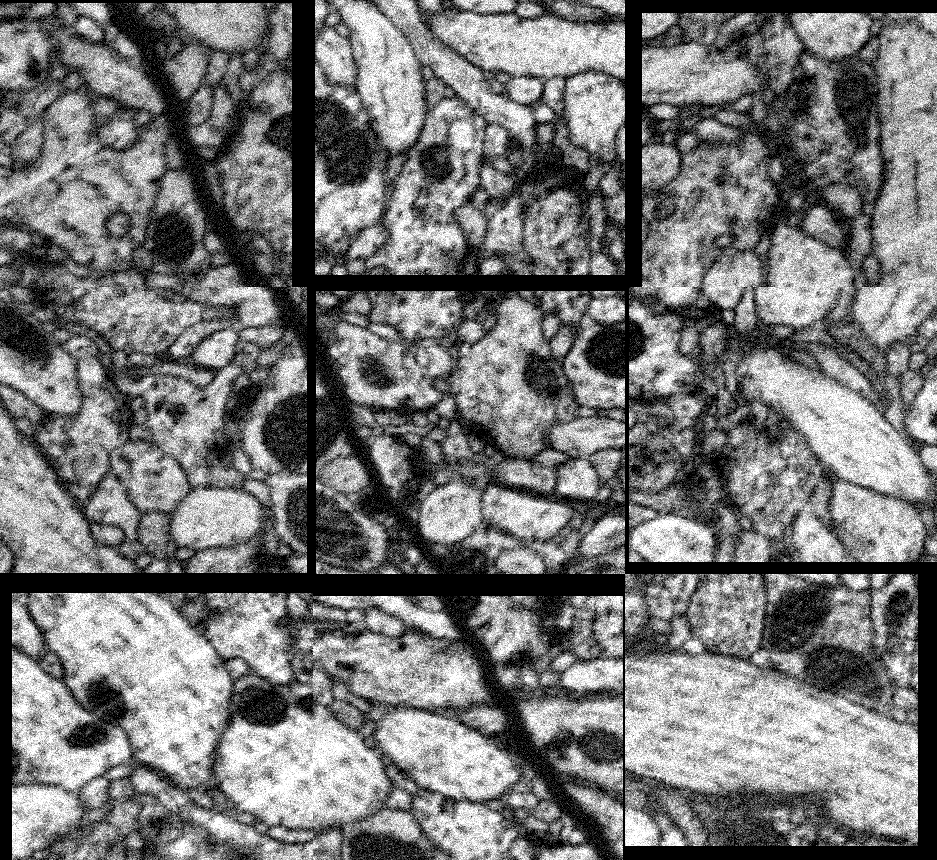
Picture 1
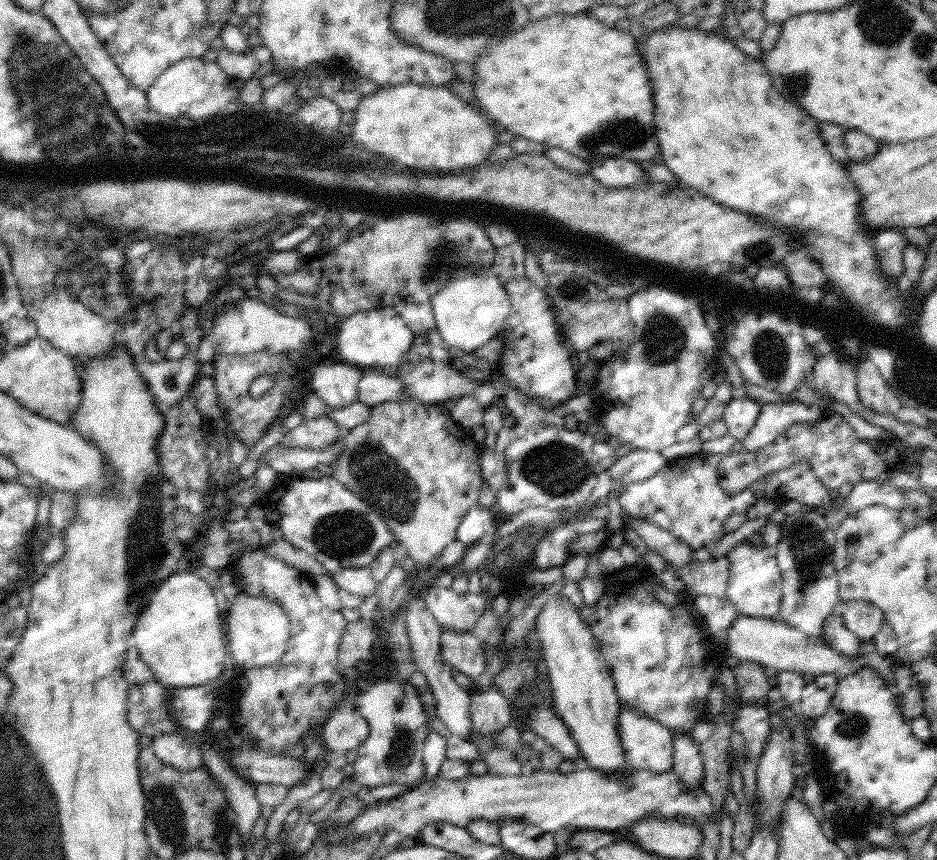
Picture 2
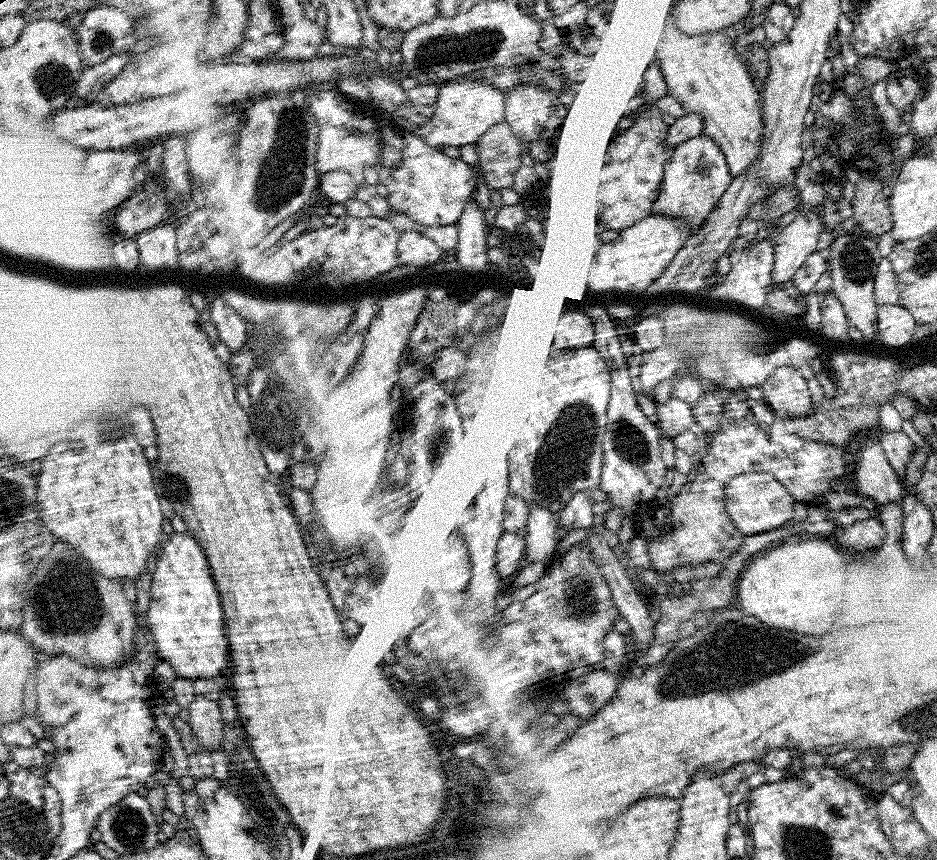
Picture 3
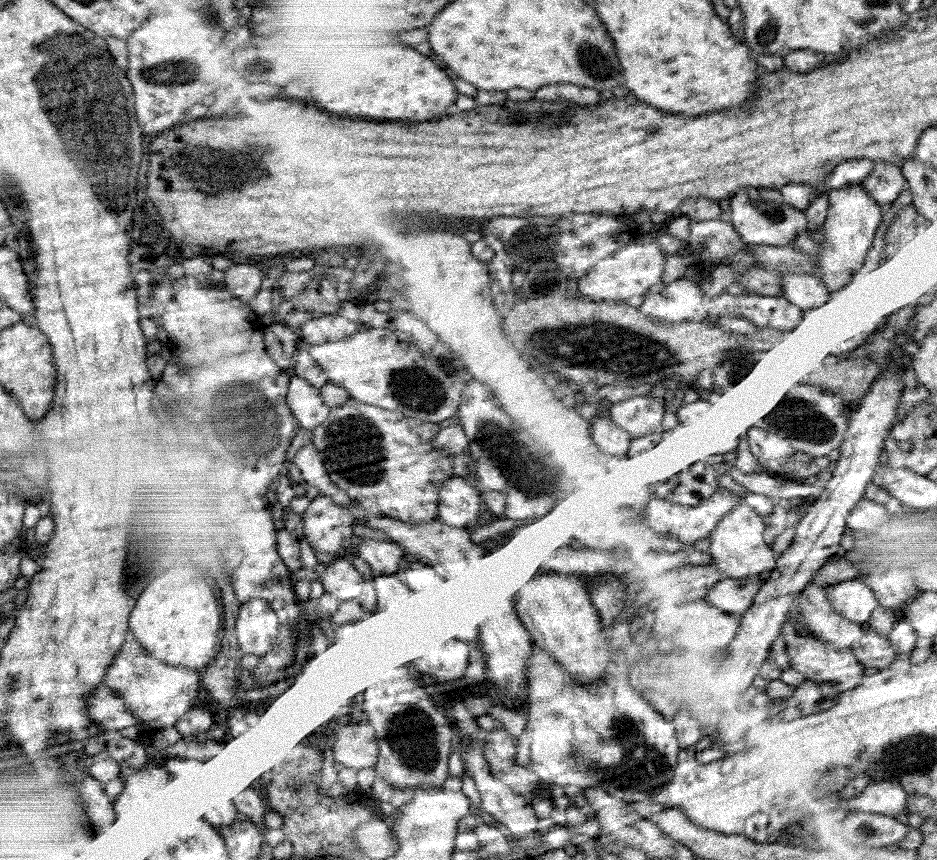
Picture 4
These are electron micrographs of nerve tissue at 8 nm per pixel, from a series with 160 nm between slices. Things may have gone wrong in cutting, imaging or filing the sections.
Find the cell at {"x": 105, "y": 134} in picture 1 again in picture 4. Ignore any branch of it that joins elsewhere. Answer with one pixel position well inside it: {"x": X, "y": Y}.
{"x": 852, "y": 598}

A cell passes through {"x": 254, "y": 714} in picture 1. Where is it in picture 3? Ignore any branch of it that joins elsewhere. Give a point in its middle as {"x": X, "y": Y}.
{"x": 97, "y": 493}

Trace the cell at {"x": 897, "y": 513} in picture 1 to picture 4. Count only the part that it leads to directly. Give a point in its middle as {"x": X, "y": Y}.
{"x": 22, "y": 360}

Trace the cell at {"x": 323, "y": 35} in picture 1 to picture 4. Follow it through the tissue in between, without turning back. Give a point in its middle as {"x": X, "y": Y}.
{"x": 612, "y": 739}

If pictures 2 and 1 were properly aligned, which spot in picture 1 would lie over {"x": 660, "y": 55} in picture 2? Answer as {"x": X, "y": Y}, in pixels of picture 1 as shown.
{"x": 227, "y": 786}

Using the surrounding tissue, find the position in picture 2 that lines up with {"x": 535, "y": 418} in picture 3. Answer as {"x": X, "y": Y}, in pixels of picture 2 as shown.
{"x": 415, "y": 443}

